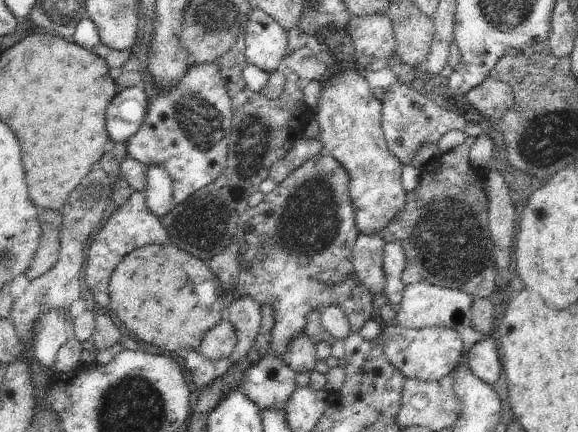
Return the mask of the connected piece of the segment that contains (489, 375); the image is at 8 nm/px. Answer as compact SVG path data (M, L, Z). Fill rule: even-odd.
M490 337L474 344L468 354L468 366L476 378L493 386L503 375L501 358L496 342Z

